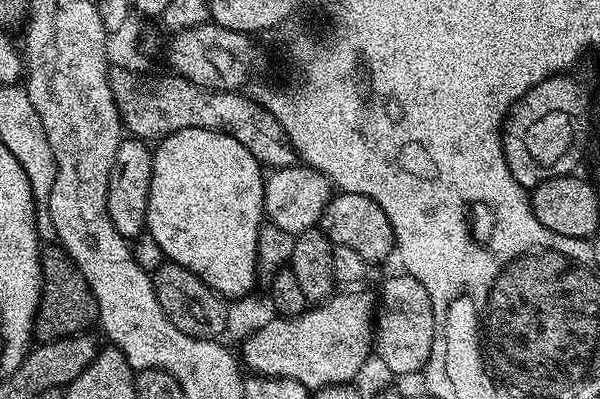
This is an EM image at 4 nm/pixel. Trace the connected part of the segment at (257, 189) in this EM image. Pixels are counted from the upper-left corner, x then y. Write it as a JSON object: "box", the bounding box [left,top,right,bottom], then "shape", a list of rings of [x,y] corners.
{"box":[146,128,266,300],"shape":[[[182,128],[170,136],[159,139],[157,146],[160,147],[155,147],[152,156],[152,179],[150,180],[148,221],[146,223],[147,233],[158,244],[158,248],[162,248],[167,261],[176,262],[182,268],[194,272],[194,276],[201,278],[209,288],[215,290],[217,294],[225,299],[235,300],[244,295],[251,295],[254,290],[252,285],[256,282],[256,276],[258,277],[256,249],[258,248],[259,230],[265,221],[264,184],[266,174],[260,162],[254,160],[254,156],[250,156],[250,152],[246,152],[246,148],[242,148],[242,144],[238,144],[238,140],[234,140],[234,136],[226,136],[222,132],[210,132],[206,128]]]}

